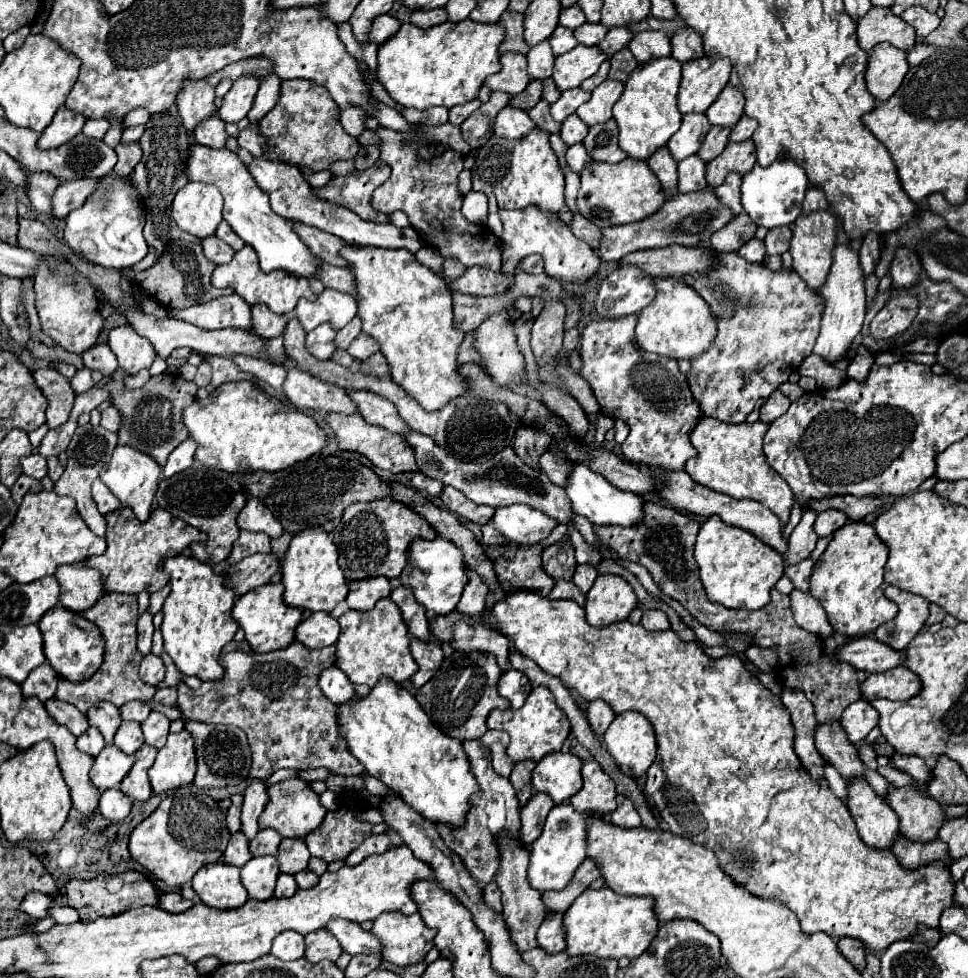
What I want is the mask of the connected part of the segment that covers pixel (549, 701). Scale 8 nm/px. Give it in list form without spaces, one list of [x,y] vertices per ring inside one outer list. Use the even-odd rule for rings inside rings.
[[[535,687],[527,697],[525,705],[517,711],[513,709],[493,709],[487,719],[489,729],[503,729],[509,733],[511,741],[507,745],[507,755],[511,761],[539,761],[553,751],[561,751],[567,735],[569,735],[569,719],[555,705],[555,699],[547,687]]]

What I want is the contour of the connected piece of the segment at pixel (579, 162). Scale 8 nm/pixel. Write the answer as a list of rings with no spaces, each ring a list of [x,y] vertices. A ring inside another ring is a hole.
[[[581,143],[571,145],[571,147],[567,149],[567,155],[565,155],[565,157],[567,157],[569,169],[575,171],[575,173],[579,173],[579,175],[581,175],[581,171],[583,171],[585,167],[589,167],[589,165],[593,163],[591,155],[585,151],[585,147],[583,147]]]

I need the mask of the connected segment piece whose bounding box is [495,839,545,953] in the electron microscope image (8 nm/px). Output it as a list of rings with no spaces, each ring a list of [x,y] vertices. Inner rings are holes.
[[[503,839],[501,841],[501,869],[499,869],[497,877],[495,877],[495,881],[497,881],[497,885],[499,885],[501,893],[503,893],[503,897],[501,897],[503,899],[503,919],[505,919],[505,925],[509,929],[511,941],[515,943],[519,953],[537,947],[535,933],[537,933],[537,927],[541,925],[543,915],[545,915],[545,905],[541,901],[541,893],[529,887],[527,865],[529,865],[527,849],[523,849],[519,845],[519,841]]]

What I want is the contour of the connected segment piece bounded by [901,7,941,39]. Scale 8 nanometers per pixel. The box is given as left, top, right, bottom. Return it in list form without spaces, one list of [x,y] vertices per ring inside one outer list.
[[[909,7],[907,11],[901,13],[901,19],[915,29],[919,39],[925,39],[933,29],[937,29],[937,25],[941,21],[935,13],[929,13],[923,7]]]

